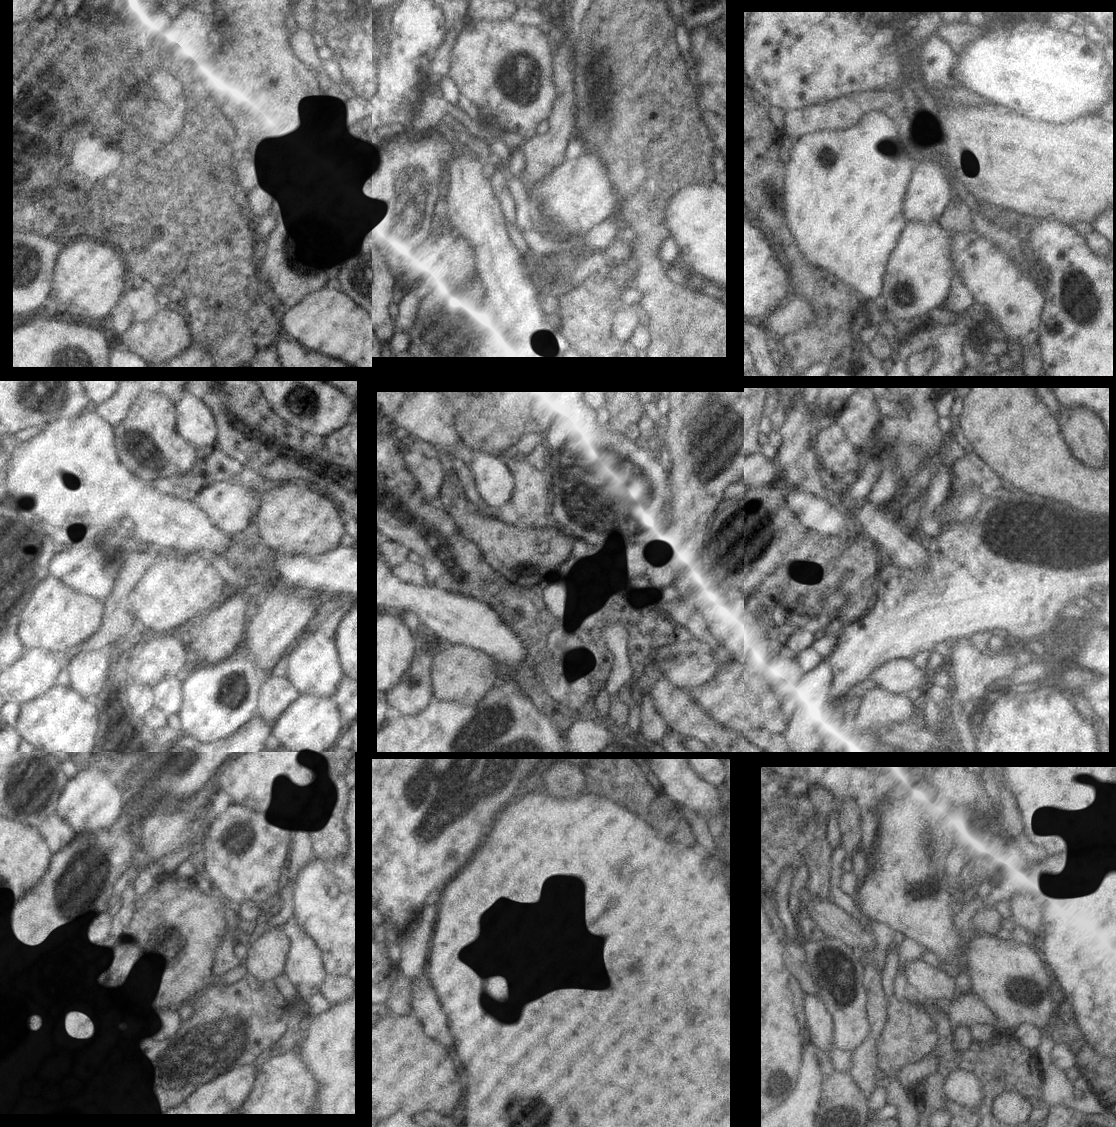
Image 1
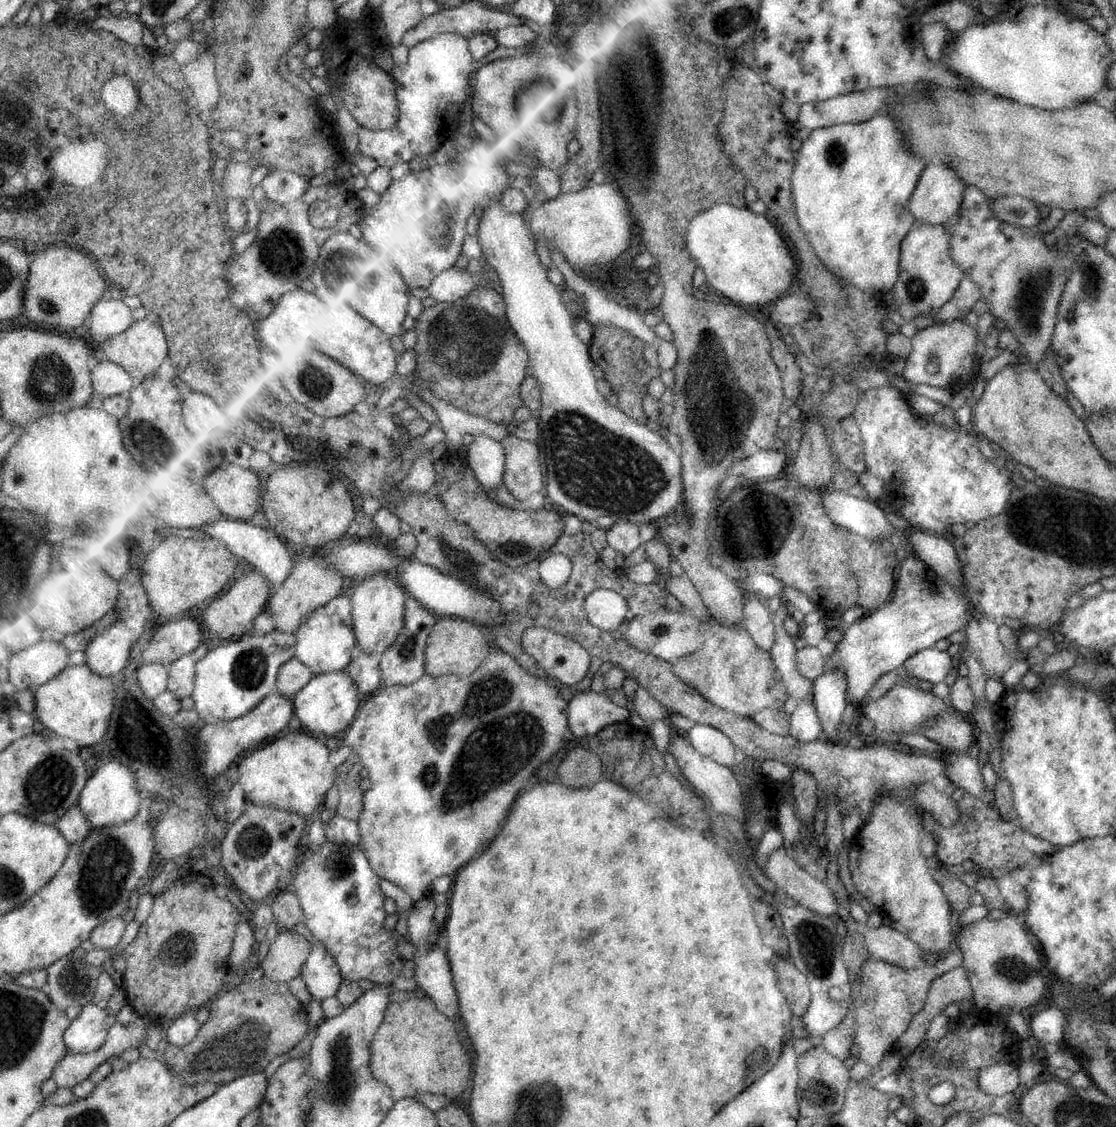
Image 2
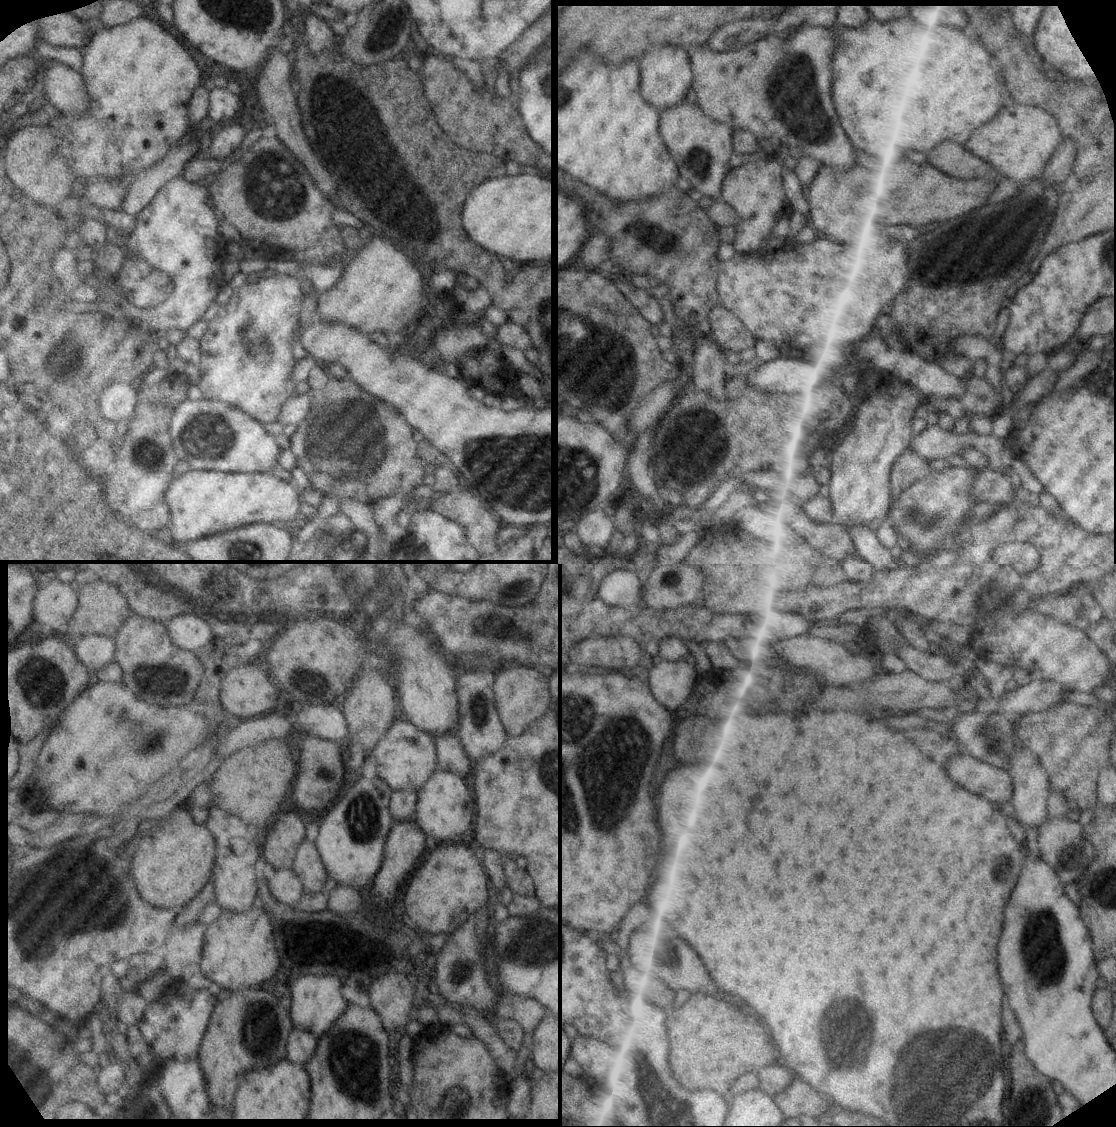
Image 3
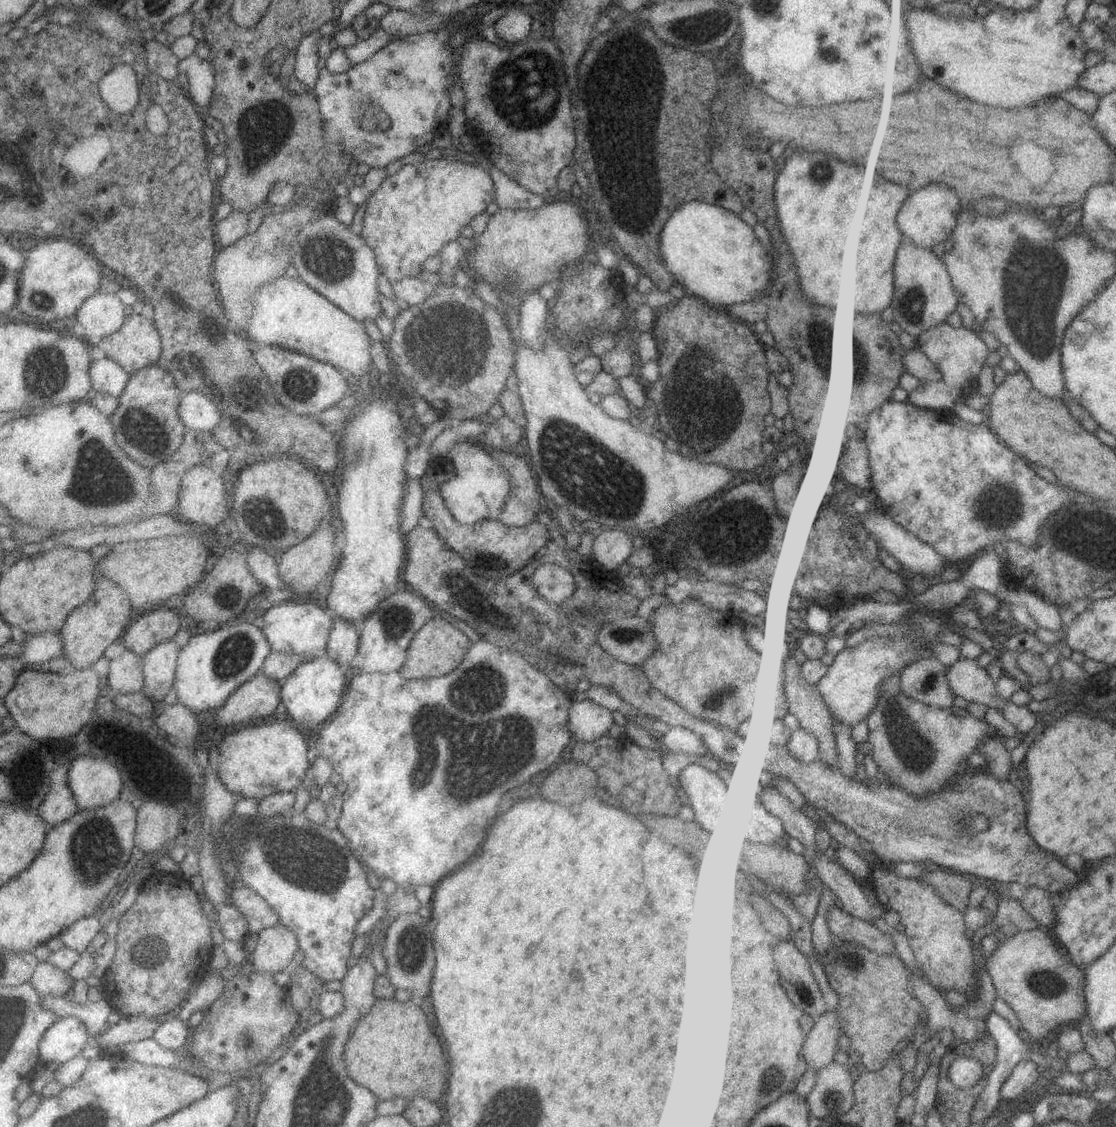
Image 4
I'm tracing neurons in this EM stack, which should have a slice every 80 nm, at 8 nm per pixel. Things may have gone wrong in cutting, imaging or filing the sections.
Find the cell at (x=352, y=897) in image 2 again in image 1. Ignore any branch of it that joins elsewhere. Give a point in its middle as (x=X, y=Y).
(x=329, y=900)

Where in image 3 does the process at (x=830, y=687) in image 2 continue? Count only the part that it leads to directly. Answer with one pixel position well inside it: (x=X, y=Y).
(x=866, y=542)

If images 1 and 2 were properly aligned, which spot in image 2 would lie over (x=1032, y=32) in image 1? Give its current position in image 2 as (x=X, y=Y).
(x=1046, y=23)

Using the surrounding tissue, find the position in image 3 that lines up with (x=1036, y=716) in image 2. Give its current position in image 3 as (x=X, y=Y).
(x=1040, y=430)

